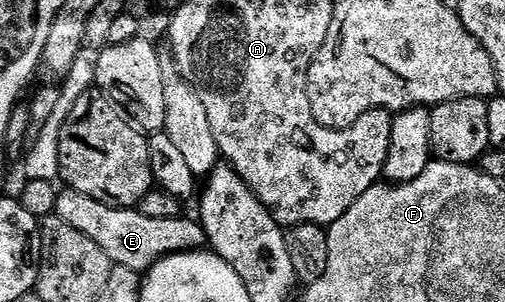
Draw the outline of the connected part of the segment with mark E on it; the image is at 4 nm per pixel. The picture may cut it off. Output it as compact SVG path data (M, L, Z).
M73 189L58 191L57 215L72 229L80 229L84 237L92 237L104 253L108 253L111 264L127 267L139 273L145 273L165 255L178 255L182 251L196 251L207 246L206 231L197 218L160 219L144 217L144 213L128 207L113 207L111 203L101 203L88 193Z

